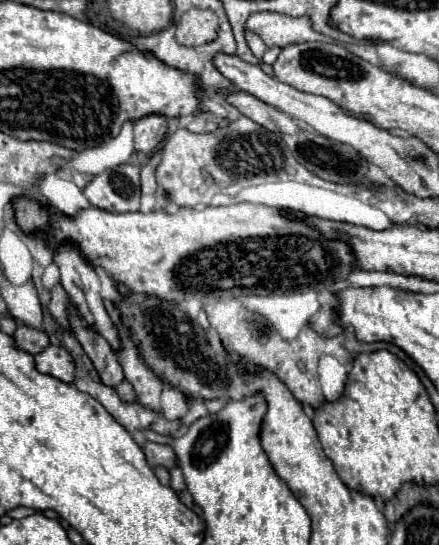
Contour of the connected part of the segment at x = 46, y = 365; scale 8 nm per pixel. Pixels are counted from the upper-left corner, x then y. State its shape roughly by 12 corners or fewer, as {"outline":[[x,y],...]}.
{"outline":[[63,346],[35,354],[41,374],[73,382],[75,364]]}

